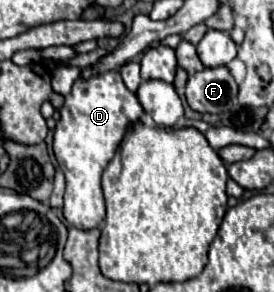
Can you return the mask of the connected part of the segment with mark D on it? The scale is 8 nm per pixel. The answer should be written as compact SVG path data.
M109 71L90 79L78 77L66 103L60 111L60 121L54 129L54 155L66 175L64 219L76 229L94 229L104 223L106 207L100 187L100 175L114 157L128 125L138 123L144 115L136 95L126 89L119 71Z

